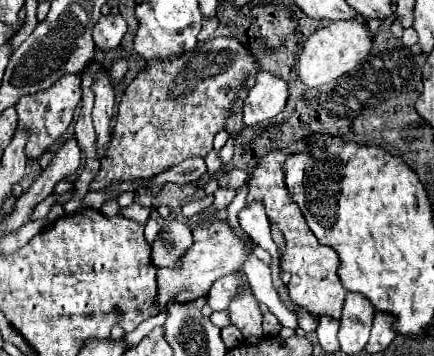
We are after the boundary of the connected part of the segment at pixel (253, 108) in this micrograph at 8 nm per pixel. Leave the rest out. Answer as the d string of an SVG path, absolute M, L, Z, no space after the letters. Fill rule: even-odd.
M259 72L243 104L243 122L251 126L277 116L285 108L287 98L289 98L287 80L271 72Z

